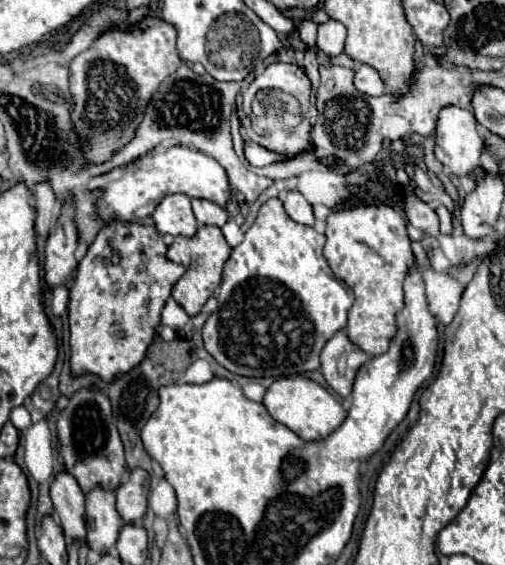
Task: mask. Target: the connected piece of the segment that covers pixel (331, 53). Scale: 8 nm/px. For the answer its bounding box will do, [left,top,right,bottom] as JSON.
[317,19,345,57]

